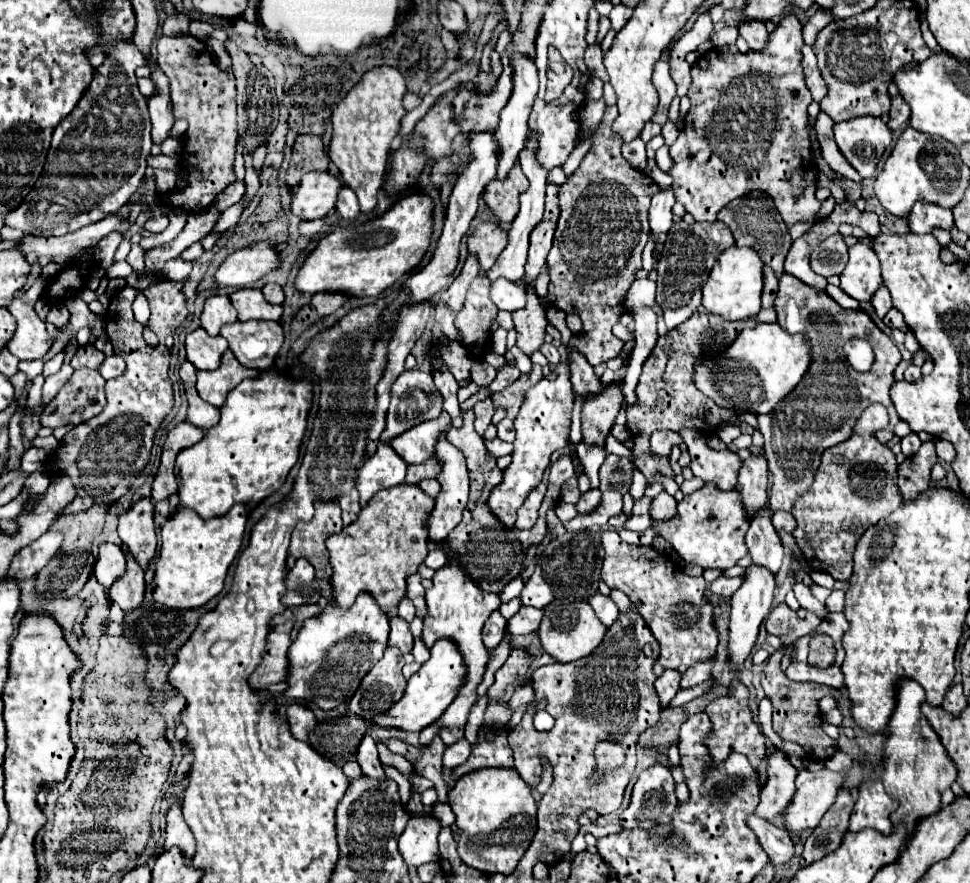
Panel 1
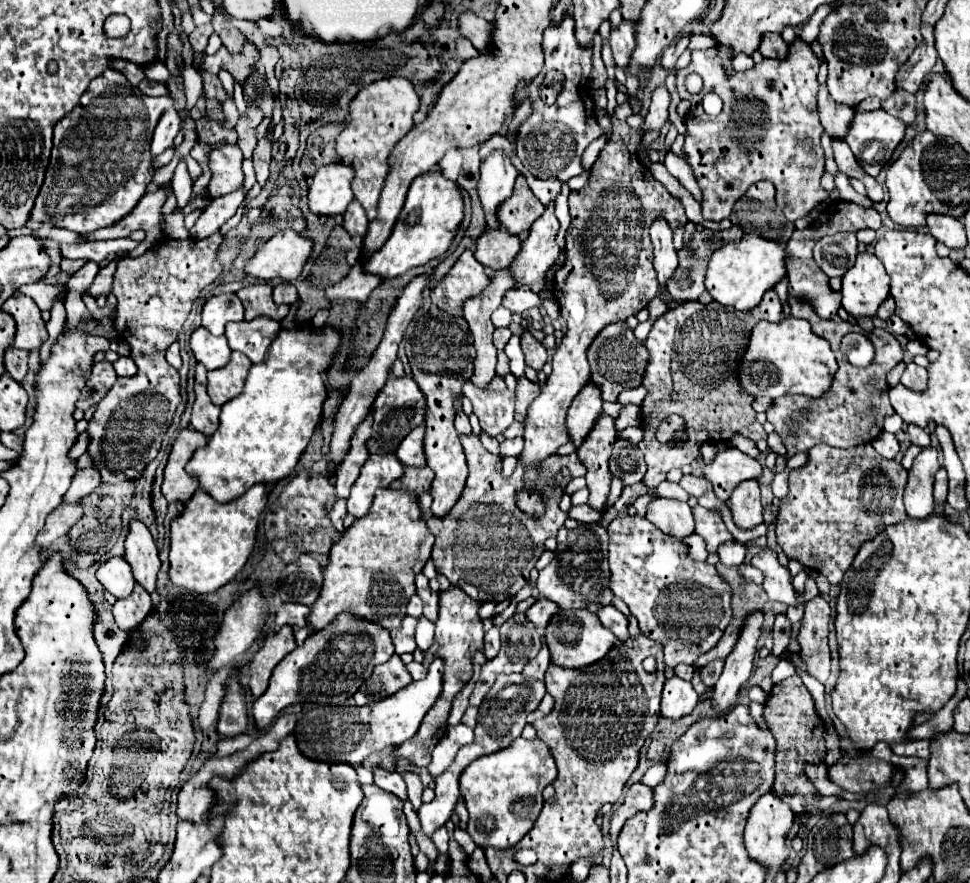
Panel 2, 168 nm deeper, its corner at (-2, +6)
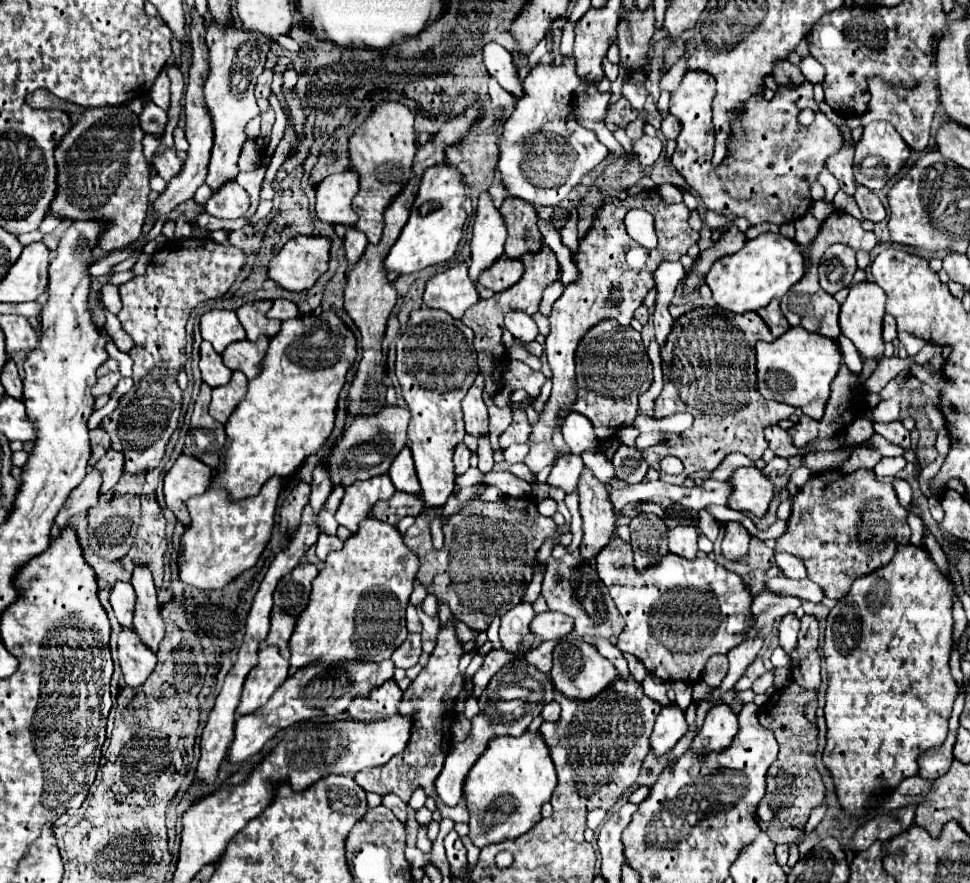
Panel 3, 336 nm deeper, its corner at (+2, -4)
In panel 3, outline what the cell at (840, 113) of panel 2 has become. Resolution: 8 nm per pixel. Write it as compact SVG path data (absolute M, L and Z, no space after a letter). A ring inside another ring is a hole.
M846 125L842 127L842 135L844 135L844 145L834 157L830 157L830 161L826 161L826 169L840 181L842 191L846 191L848 195L854 195L856 185L858 185L856 179L854 179L854 171L852 171L854 141L852 141L850 129Z

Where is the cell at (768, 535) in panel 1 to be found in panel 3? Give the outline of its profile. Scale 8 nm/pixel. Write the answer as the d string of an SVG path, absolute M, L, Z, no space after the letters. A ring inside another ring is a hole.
M786 615L782 621L780 621L780 647L790 655L796 647L798 647L798 629L800 629L800 621L796 615Z

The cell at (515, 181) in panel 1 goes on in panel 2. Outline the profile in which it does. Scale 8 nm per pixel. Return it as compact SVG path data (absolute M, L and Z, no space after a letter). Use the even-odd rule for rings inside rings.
M518 175L514 193L498 207L498 219L500 223L514 235L526 233L532 223L542 215L544 205L536 199L532 189L526 183L524 175Z

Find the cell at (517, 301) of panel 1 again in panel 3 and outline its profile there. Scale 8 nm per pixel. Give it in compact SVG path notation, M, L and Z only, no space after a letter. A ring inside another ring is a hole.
M508 313L506 315L506 329L522 343L534 341L540 333L534 319L526 313Z

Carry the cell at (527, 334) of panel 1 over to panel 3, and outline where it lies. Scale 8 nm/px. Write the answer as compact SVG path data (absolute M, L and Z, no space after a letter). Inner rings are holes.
M510 361L506 373L504 373L504 385L510 391L516 389L524 389L528 393L530 399L536 399L540 395L540 389L544 385L546 377L542 373L532 371L528 365L524 365L522 361Z

